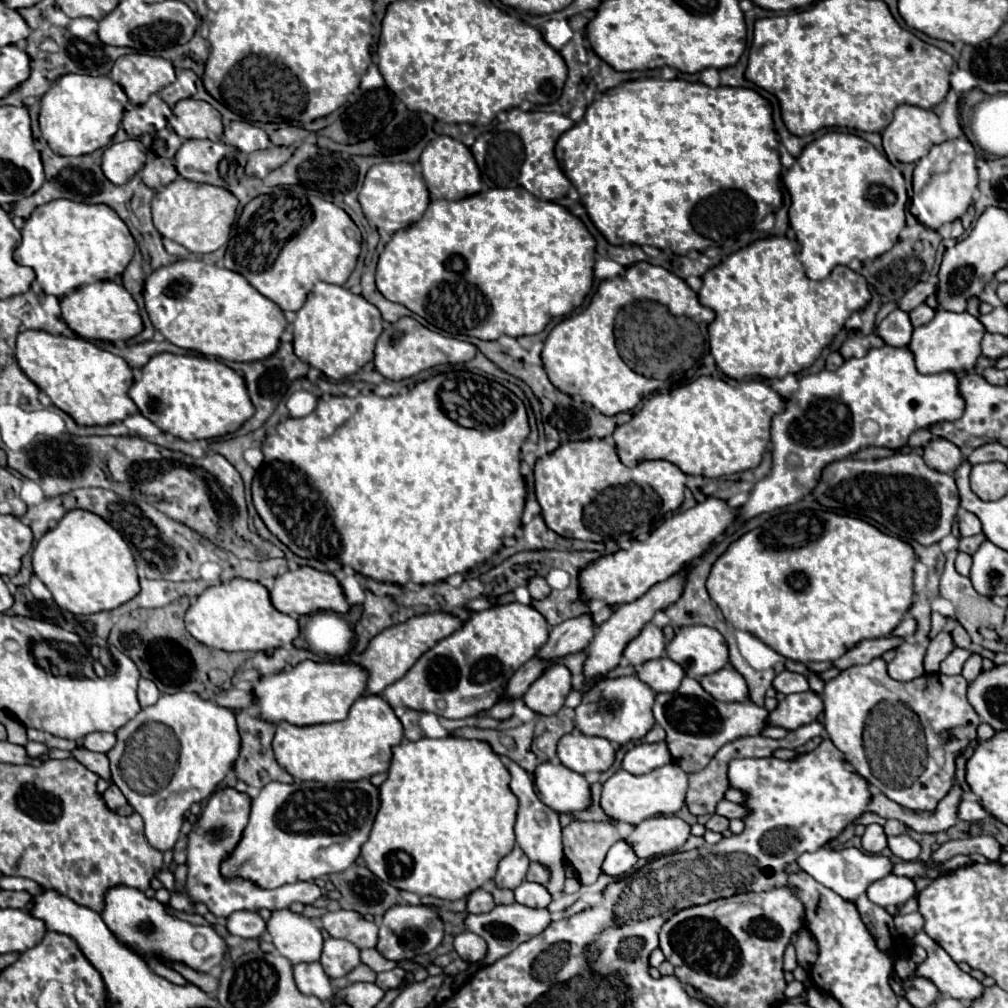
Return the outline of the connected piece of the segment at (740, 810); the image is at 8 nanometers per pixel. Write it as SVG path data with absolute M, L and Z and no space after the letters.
M721 801L717 805L717 813L727 817L727 819L735 819L735 817L747 817L751 813L751 809L747 809L745 805L737 805L731 801Z

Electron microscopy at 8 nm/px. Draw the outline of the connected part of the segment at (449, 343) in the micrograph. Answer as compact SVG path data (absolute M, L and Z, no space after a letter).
M403 317L395 323L389 323L383 335L377 341L375 349L375 369L391 381L401 381L413 377L429 367L443 365L443 363L465 363L471 361L477 353L477 347L467 341L438 331L432 331L415 321L413 317Z

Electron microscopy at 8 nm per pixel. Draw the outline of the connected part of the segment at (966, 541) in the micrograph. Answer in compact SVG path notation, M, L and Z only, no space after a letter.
M983 533L973 535L973 537L963 537L963 539L959 539L959 551L973 555L983 541L985 541L985 535L983 535Z

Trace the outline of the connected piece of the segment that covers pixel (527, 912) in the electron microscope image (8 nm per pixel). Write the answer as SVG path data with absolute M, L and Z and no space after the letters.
M519 903L513 905L499 905L495 907L491 913L483 913L483 915L469 915L465 919L465 925L469 931L477 933L479 937L483 937L487 941L487 957L483 959L483 963L495 963L497 959L505 957L507 953L511 953L517 945L529 941L531 937L537 937L539 933L543 933L547 929L547 925L551 923L551 913L547 909L531 909Z

